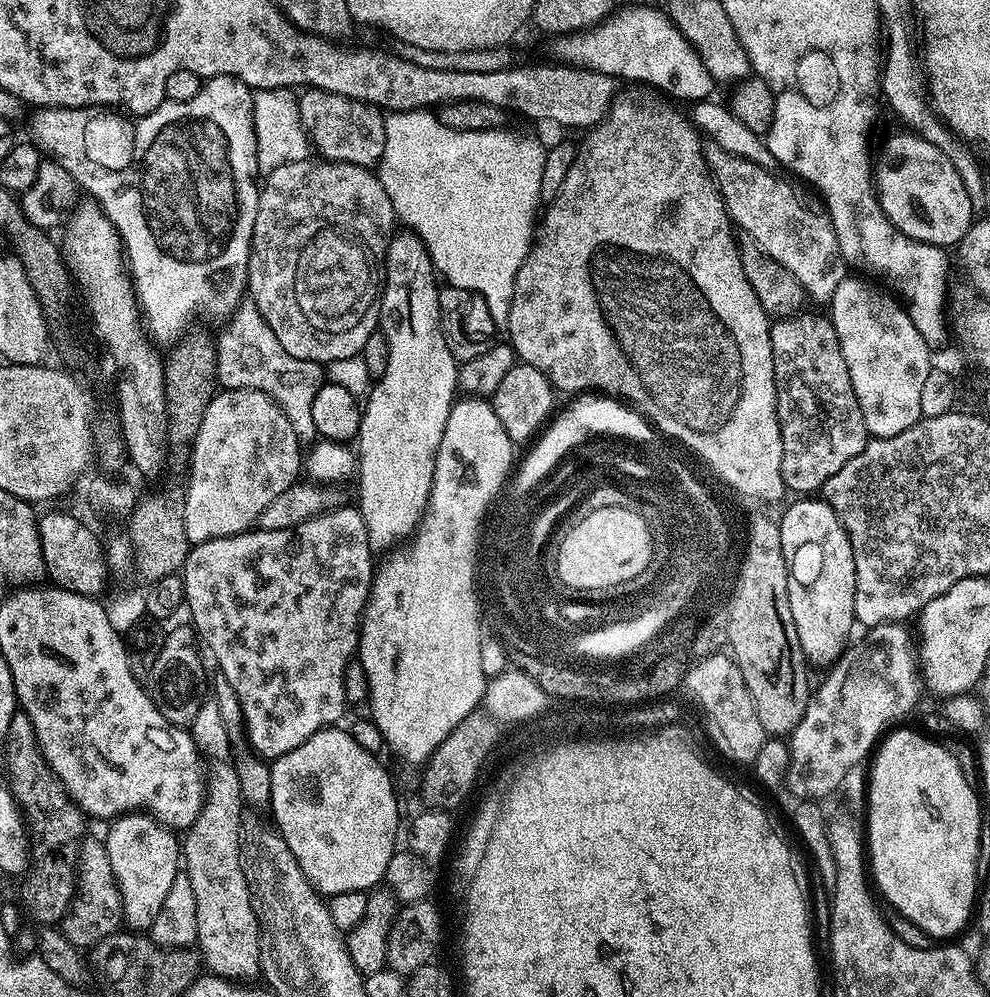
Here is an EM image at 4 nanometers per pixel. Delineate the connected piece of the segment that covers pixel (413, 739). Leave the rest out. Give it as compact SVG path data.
M463 398L457 399L453 403L450 410L450 418L446 418L446 430L442 434L442 442L440 443L440 449L436 455L436 465L434 466L434 480L436 481L436 496L432 496L431 505L428 507L427 512L424 513L424 519L420 531L415 533L415 536L411 539L411 542L407 545L408 552L402 552L398 556L393 555L389 557L388 561L384 565L375 569L372 577L372 593L368 595L368 605L364 608L364 618L360 621L360 646L358 649L358 663L366 670L366 678L370 682L370 694L368 695L368 704L372 712L370 712L370 719L378 726L378 730L382 730L382 738L386 745L387 751L393 752L400 760L405 760L408 764L423 765L434 754L434 750L438 746L442 746L444 739L452 733L454 726L458 726L458 722L462 722L462 718L466 718L471 712L477 711L481 707L484 698L484 689L486 687L486 678L482 674L482 646L480 641L482 639L482 633L480 633L480 620L482 621L482 609L480 607L480 601L477 600L476 591L471 588L470 582L472 580L472 536L476 536L476 516L480 516L480 511L484 508L484 500L488 500L488 496L492 496L492 492L496 492L496 484L500 484L500 476L504 476L504 471L508 469L508 442L511 440L507 438L504 440L506 430L503 429L502 422L498 422L498 414L494 414L491 403L484 398Z

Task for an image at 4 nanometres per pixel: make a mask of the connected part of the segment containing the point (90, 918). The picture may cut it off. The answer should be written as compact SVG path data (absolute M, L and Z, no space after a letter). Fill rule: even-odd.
M100 838L85 839L80 846L76 895L72 897L72 907L62 921L64 937L78 949L91 950L107 936L121 931L123 920L122 894L118 890L114 866L110 866L110 854L106 854L104 841Z

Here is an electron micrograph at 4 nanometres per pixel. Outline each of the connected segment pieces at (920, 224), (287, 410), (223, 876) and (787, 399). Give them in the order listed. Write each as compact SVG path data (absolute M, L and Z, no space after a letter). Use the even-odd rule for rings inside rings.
M900 130L897 136L892 136L880 148L880 157L874 160L874 191L876 201L880 204L886 218L902 234L914 238L923 244L937 244L939 248L947 249L948 244L959 245L961 238L970 230L974 222L974 213L970 206L970 194L966 194L966 186L962 186L962 178L958 170L954 170L954 162L938 150L930 142L916 135L911 130Z
M250 300L243 301L236 308L223 328L215 343L217 383L226 390L257 389L264 392L286 414L300 442L311 443L317 437L311 407L326 378L323 365L288 354Z
M211 765L202 810L182 836L182 860L190 886L194 886L194 898L198 898L198 951L211 975L235 980L255 977L260 970L260 927L240 865L240 807L238 774L233 765Z
M804 315L782 318L771 325L772 357L776 375L776 413L780 419L784 451L782 476L787 491L796 492L792 494L819 493L824 483L834 478L834 474L838 474L838 470L842 470L842 466L846 466L846 462L850 462L854 454L862 454L870 439L866 422L862 418L862 406L858 406L858 398L850 382L850 370L846 366L846 358L842 358L842 346L831 319L827 315Z

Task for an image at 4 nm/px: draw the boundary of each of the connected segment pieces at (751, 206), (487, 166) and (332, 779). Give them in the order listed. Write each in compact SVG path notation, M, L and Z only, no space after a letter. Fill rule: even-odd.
M712 141L703 143L704 161L716 183L728 217L755 241L761 251L786 266L804 288L805 295L829 303L838 282L847 279L845 262L832 223L823 211L814 210L773 171L738 155L732 155Z
M507 127L498 130L482 130L484 136L460 136L462 130L451 128L449 132L386 132L386 146L384 156L378 165L378 175L386 194L390 194L390 202L396 211L397 221L405 229L415 232L416 237L424 243L424 249L432 260L432 267L441 277L444 276L449 285L461 288L470 294L478 295L484 299L488 307L488 316L500 326L507 325L510 314L510 302L514 298L514 278L526 258L532 245L534 229L538 224L538 213L542 208L540 187L542 186L542 170L546 166L546 148L538 141L528 136L519 136L516 132L508 132Z
M340 726L322 728L306 738L302 746L294 746L294 750L270 764L274 827L282 834L286 846L290 846L290 854L294 854L302 874L306 874L313 888L325 898L375 889L384 880L390 858L398 851L396 835L400 832L400 804L387 770L376 761L377 753L362 750L354 742L351 731L342 729Z

